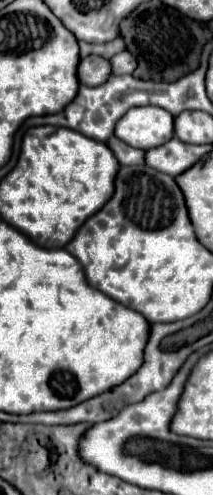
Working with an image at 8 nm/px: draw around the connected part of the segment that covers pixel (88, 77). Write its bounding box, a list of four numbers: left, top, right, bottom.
[79,55,109,87]

